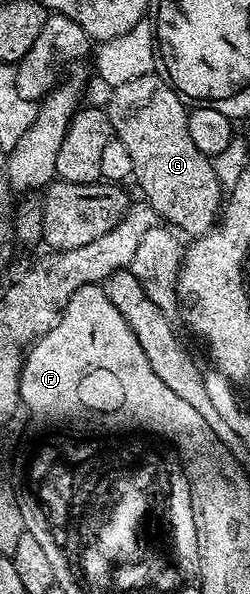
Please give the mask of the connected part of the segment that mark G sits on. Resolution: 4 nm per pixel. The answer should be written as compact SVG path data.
M152 74L114 85L105 111L111 119L112 133L125 142L133 158L134 183L139 183L142 199L152 210L180 233L188 232L191 238L216 227L225 188L223 192L211 165L212 157L201 154L193 144L187 121L189 108L183 97L162 76Z

